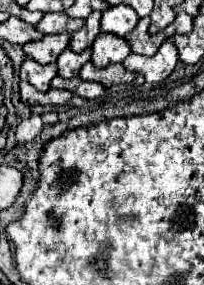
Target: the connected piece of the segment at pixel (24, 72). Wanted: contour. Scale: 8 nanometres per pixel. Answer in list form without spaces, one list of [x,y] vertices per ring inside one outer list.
[[[25,59],[23,65],[21,65],[21,71],[19,71],[19,79],[21,81],[27,81],[31,83],[37,91],[47,91],[51,85],[51,79],[57,75],[57,63],[47,63],[47,65],[41,65],[33,59]]]

